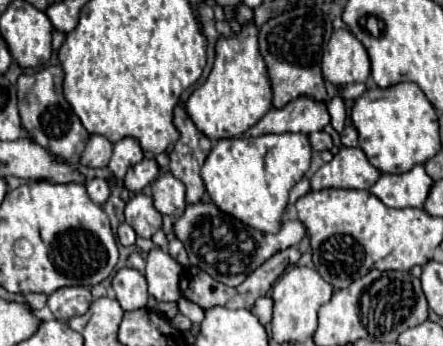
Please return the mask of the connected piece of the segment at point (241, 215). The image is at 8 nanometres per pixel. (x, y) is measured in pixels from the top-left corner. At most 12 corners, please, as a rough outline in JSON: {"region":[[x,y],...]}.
{"region":[[306,134],[218,140],[216,206],[276,232],[310,168]]}

